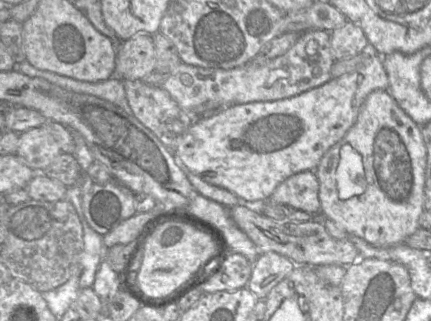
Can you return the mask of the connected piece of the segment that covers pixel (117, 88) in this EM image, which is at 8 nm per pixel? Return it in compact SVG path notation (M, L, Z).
M27 60L18 63L16 69L29 77L45 79L66 90L99 97L122 108L127 114L133 115L123 81L117 77L96 83L80 81L50 71L37 69Z

